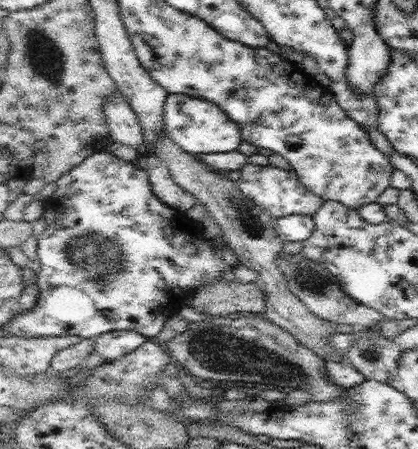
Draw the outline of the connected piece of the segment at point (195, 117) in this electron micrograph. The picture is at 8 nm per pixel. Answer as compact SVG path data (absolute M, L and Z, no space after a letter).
M170 94L166 107L166 129L183 149L195 154L223 154L238 151L243 138L242 127L218 104L187 94Z

